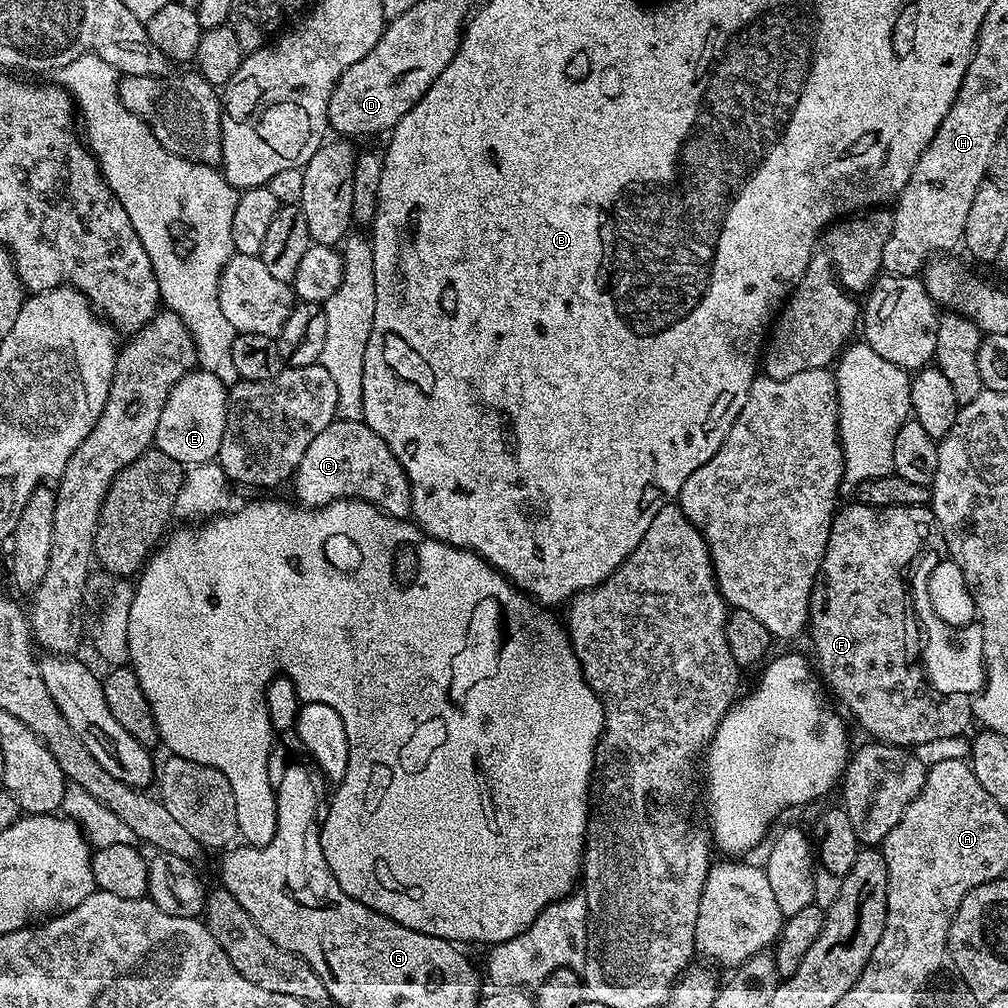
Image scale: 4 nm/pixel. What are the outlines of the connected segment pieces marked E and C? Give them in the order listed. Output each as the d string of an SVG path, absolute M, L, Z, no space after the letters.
M197 367L188 372L170 390L166 406L158 417L154 446L162 454L170 454L174 462L191 466L215 461L222 446L222 430L226 430L229 385L214 378L206 369Z
M337 419L302 454L302 462L296 468L294 485L296 484L295 499L304 506L319 506L329 504L335 500L365 500L367 504L373 504L380 508L388 516L407 517L412 511L412 495L410 494L410 482L406 478L406 470L394 458L390 446L386 446L384 439L370 426L359 420Z

